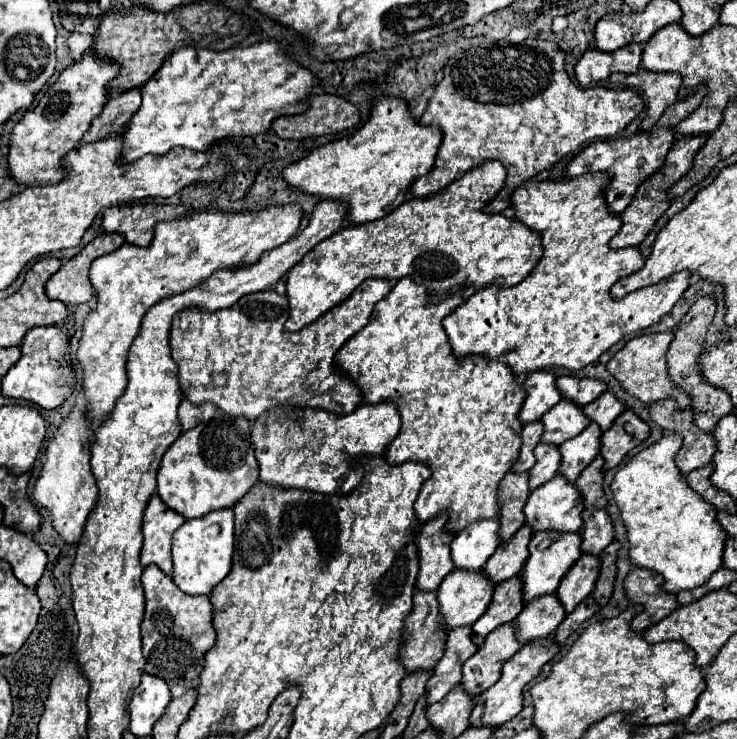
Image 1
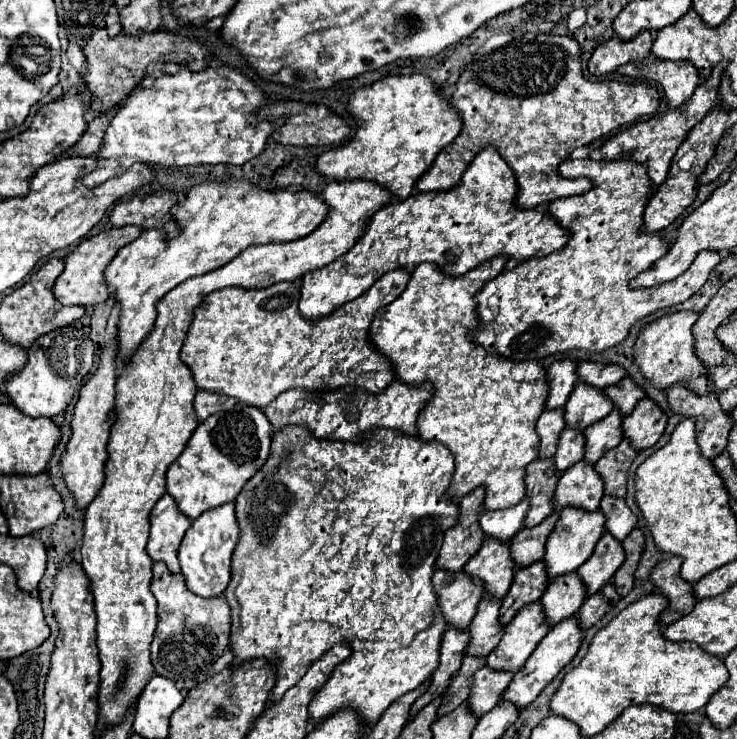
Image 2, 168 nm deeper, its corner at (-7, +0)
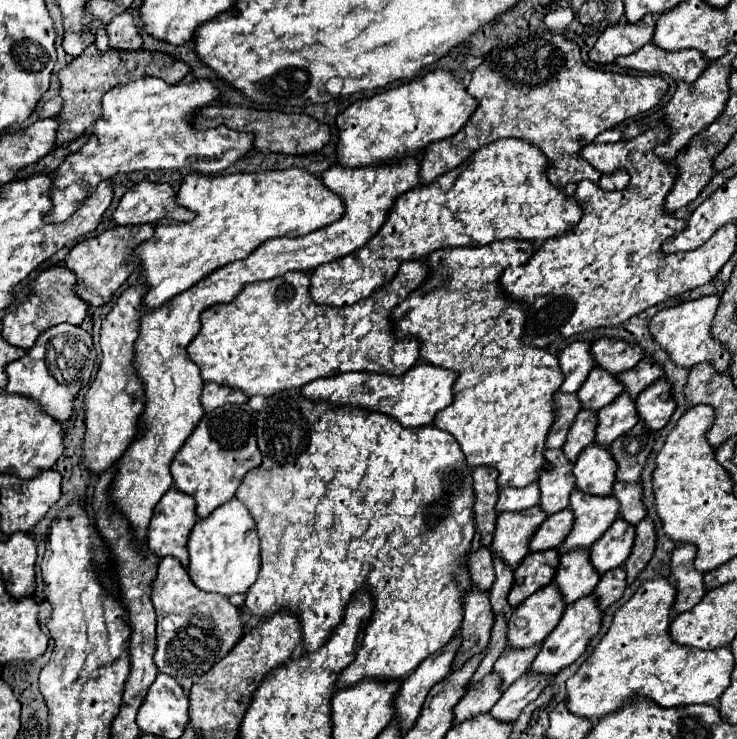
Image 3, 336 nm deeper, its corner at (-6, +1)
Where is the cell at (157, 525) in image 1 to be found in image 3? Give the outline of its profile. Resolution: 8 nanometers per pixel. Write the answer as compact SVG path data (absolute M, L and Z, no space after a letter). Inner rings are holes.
M169 490L153 510L147 534L149 550L159 558L173 556L187 566L187 538L195 522L195 500L179 490Z

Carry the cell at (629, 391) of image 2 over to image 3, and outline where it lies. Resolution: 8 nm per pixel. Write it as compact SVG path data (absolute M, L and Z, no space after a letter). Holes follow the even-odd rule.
M643 358L635 368L631 368L631 372L623 372L623 376L617 376L617 380L625 386L625 392L633 400L659 378L663 378L663 368L653 364L649 358Z

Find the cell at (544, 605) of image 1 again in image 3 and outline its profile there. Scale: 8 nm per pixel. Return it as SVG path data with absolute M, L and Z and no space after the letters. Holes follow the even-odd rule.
M587 550L579 552L567 552L559 560L559 568L555 574L555 584L563 596L565 604L573 604L579 598L585 598L593 594L597 582L601 576L597 576Z

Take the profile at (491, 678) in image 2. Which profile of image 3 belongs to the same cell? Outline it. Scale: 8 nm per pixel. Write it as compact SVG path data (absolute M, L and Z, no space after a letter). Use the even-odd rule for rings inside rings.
M539 646L523 648L523 650L505 648L505 652L499 656L499 660L493 666L493 674L501 678L501 686L499 686L501 692L505 692L517 678L521 678L529 670L537 654L539 654Z

